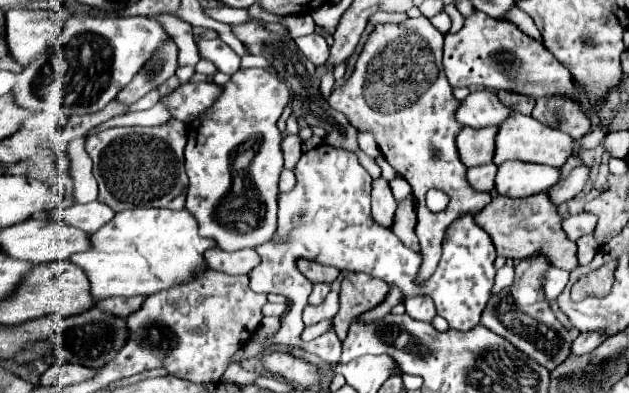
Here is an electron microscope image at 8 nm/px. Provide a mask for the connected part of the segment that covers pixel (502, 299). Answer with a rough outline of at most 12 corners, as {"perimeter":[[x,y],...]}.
{"perimeter":[[547,261],[515,263],[515,281],[481,323],[549,371],[569,357],[563,327],[541,293]]}

